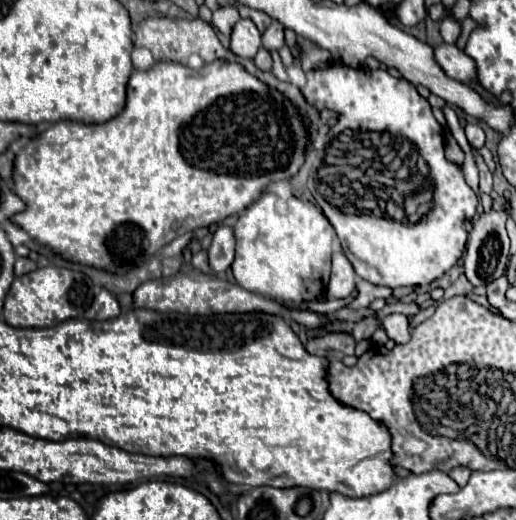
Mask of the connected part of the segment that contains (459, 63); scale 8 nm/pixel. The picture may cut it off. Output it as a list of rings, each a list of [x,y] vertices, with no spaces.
[[[441,43],[433,47],[435,51],[435,61],[437,65],[445,71],[447,77],[457,79],[457,81],[473,81],[475,79],[475,63],[471,57],[467,57],[463,51],[457,49],[457,45]]]

